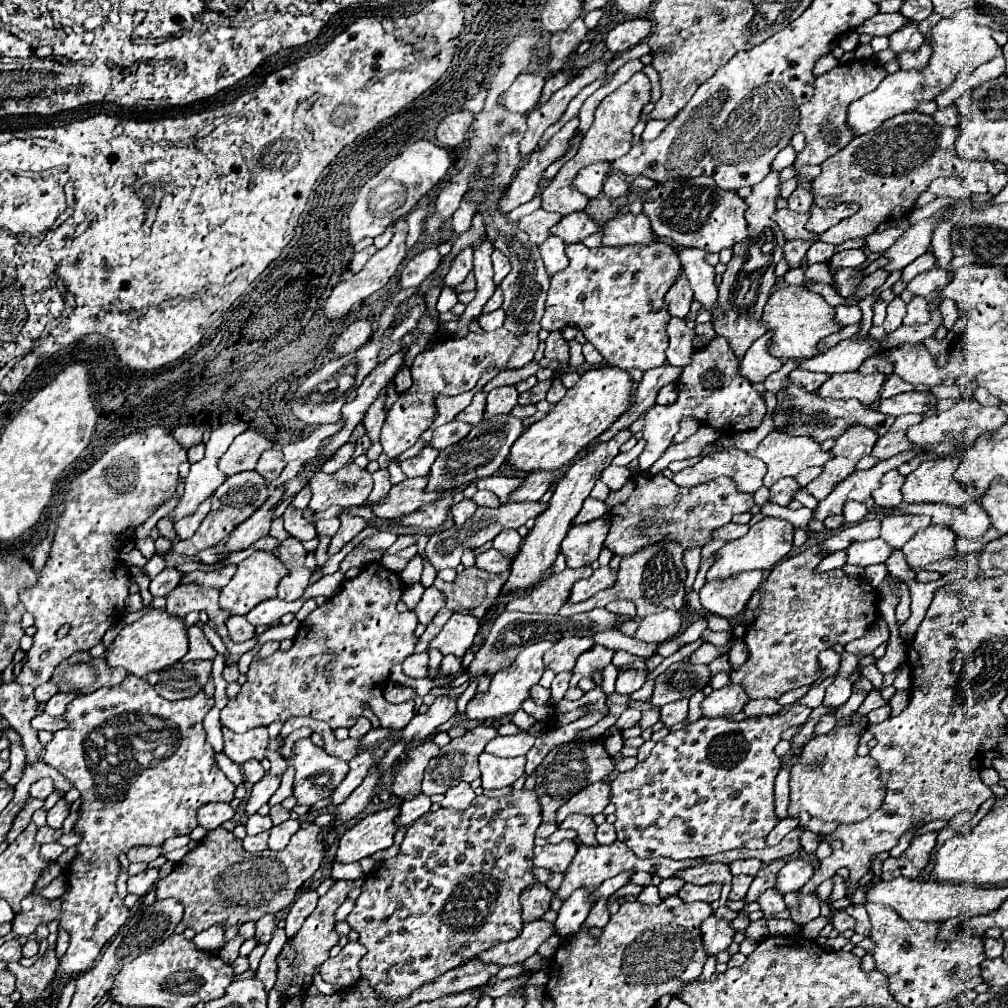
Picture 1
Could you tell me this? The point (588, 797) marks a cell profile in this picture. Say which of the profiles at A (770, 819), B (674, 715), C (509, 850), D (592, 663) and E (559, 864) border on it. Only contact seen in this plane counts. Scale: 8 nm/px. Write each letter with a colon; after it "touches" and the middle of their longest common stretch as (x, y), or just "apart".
A: touches (609, 792)
B: apart
C: apart
D: apart
E: apart

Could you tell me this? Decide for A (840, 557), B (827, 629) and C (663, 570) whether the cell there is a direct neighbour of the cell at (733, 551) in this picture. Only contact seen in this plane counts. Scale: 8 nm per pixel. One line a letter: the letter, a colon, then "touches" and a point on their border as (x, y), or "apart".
A: apart
B: touches (780, 560)
C: apart

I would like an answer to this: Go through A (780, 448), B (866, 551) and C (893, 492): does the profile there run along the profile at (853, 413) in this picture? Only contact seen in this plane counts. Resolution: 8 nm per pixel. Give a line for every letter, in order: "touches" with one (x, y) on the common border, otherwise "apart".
A: touches (797, 435)
B: apart
C: apart

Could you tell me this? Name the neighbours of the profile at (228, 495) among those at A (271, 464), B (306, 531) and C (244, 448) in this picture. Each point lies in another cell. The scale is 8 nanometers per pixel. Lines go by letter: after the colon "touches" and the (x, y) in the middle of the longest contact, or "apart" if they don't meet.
A: touches (261, 475)
B: apart
C: touches (240, 471)

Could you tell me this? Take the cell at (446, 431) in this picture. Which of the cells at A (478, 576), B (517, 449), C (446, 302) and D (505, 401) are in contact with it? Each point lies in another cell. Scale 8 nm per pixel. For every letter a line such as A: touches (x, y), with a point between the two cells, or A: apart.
A: apart
B: apart
C: apart
D: apart

